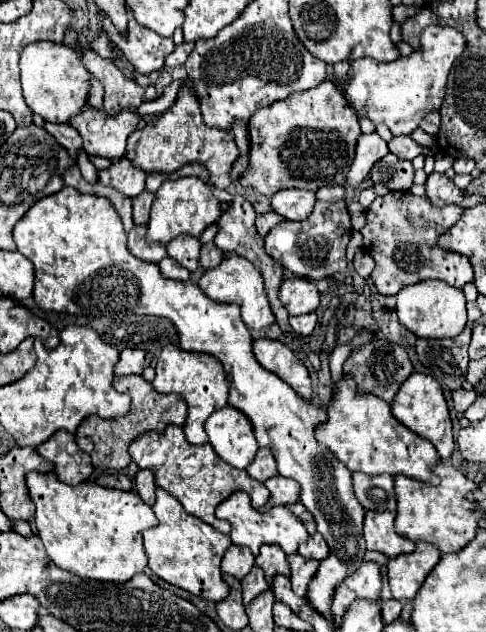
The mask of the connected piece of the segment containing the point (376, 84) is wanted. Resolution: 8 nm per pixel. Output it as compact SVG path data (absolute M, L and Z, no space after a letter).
M450 26L424 28L420 42L422 48L408 58L400 56L398 60L384 64L372 58L352 62L352 80L346 86L352 106L366 114L374 124L386 124L394 136L410 134L428 112L442 106L448 72L466 44L464 36Z

